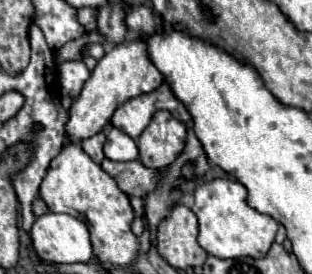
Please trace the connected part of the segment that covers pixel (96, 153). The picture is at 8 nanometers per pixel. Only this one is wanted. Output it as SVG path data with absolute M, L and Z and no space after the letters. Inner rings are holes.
M98 133L98 135L82 141L82 149L84 149L84 151L92 157L92 161L98 163L98 165L104 161L104 151L102 151L104 141L106 141L106 135L104 135L104 133Z

